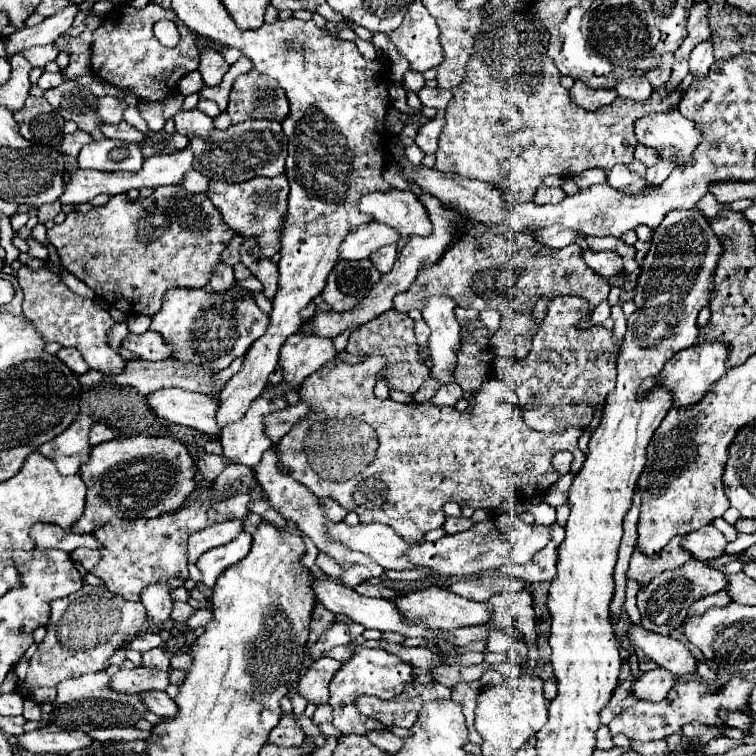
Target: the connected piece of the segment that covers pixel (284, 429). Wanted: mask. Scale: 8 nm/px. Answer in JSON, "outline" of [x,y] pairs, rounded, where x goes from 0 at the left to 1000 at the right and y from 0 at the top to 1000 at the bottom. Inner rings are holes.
{"outline":[[[394,530],[392,536],[384,536],[381,541],[373,541],[370,546],[360,546],[360,552],[354,552],[352,557],[354,567],[349,573],[354,573],[354,578],[365,586],[376,575],[381,575],[394,557],[407,552],[407,546],[410,546],[410,536],[405,536],[402,530]]]}

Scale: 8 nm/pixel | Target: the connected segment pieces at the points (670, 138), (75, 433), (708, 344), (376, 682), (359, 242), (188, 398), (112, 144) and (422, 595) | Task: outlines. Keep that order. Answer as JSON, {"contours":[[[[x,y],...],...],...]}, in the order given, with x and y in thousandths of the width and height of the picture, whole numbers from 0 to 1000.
{"contours":[[[[899,147],[857,152],[857,155],[849,155],[847,160],[841,160],[841,184],[844,184],[844,189],[868,197],[873,202],[873,210],[892,210],[894,221],[915,218],[918,197],[926,192],[929,181],[931,181],[931,176],[918,165],[918,160],[907,157]]],[[[108,546],[85,573],[79,573],[79,578],[71,578],[50,597],[69,604],[82,628],[98,628],[103,626],[106,615],[111,615],[119,607],[122,589],[116,586],[116,575],[122,562],[124,554]]],[[[931,451],[931,454],[921,454],[913,462],[905,462],[899,467],[894,467],[884,483],[878,483],[873,501],[870,504],[854,504],[852,515],[860,515],[865,507],[876,507],[884,515],[892,517],[892,536],[913,536],[926,530],[934,520],[939,520],[939,515],[944,512],[944,507],[960,493],[960,480],[963,480],[963,470],[966,462],[960,454],[955,451]]],[[[471,856],[468,869],[452,880],[452,885],[442,893],[437,901],[437,933],[442,935],[442,954],[439,959],[452,970],[452,972],[481,972],[484,964],[474,964],[474,956],[479,954],[476,943],[468,935],[468,925],[474,922],[474,903],[476,903],[476,919],[497,919],[505,925],[519,925],[532,911],[548,901],[545,893],[545,880],[534,877],[529,869],[516,865],[501,857]]],[[[489,292],[484,298],[466,303],[455,313],[450,332],[447,332],[447,343],[450,345],[481,343],[489,335],[495,335],[497,329],[503,329],[505,324],[516,324],[524,319],[526,319],[526,313],[524,313],[524,308],[519,308],[519,303],[513,303],[513,298],[503,298],[497,292]]],[[[214,515],[212,520],[198,522],[196,533],[209,552],[225,560],[262,567],[278,578],[291,578],[291,565],[286,557],[291,528],[243,515]]],[[[135,184],[119,187],[108,194],[103,205],[106,224],[127,224],[127,226],[185,226],[190,208],[185,202],[183,189]]],[[[569,776],[561,782],[540,784],[540,787],[529,790],[524,795],[524,800],[526,800],[526,806],[534,806],[534,811],[540,811],[540,816],[561,816],[566,821],[569,832],[606,832],[606,829],[619,829],[624,824],[640,827],[651,819],[651,800],[611,792],[601,784],[595,784],[593,779],[582,779],[582,776]]]]}

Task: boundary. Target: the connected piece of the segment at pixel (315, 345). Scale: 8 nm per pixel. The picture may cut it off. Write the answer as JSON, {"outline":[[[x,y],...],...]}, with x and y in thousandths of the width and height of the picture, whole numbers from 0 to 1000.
{"outline":[[[389,440],[381,446],[370,464],[370,485],[376,488],[376,504],[386,512],[399,509],[399,504],[421,491],[429,480],[439,478],[444,470],[444,462],[439,456],[439,448],[413,443],[413,440]]]}

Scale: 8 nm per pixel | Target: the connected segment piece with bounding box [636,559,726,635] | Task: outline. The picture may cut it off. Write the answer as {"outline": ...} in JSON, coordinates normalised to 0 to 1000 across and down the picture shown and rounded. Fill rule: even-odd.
{"outline":[[[921,739],[907,742],[897,753],[878,755],[878,758],[873,758],[870,763],[865,763],[862,769],[857,769],[854,774],[849,774],[844,779],[844,787],[841,787],[844,798],[841,800],[844,800],[847,813],[849,813],[849,827],[857,835],[868,835],[868,837],[884,840],[886,835],[892,835],[892,832],[897,832],[902,827],[902,821],[907,816],[907,806],[918,795],[958,779],[958,774],[960,774],[958,758],[952,758],[952,755],[947,755],[947,753],[942,753],[934,745],[921,742]]]}

